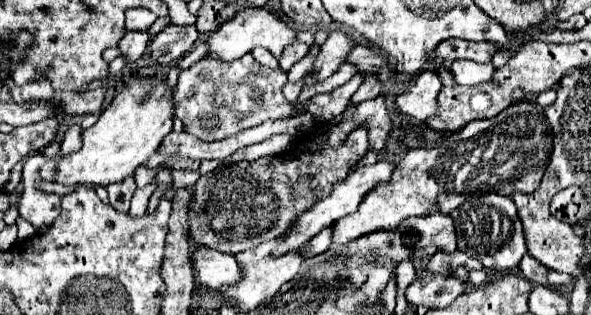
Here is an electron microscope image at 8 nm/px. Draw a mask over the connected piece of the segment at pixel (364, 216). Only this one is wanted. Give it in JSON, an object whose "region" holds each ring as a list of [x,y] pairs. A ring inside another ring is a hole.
{"region":[[[530,99],[510,105],[492,119],[470,121],[462,131],[448,135],[432,149],[410,149],[396,165],[390,183],[378,183],[378,187],[362,199],[356,213],[350,213],[334,223],[332,243],[344,245],[366,233],[392,231],[406,217],[426,215],[436,199],[442,213],[448,215],[452,209],[470,199],[472,193],[532,193],[542,181],[550,153],[550,123],[544,117],[542,107]]]}

